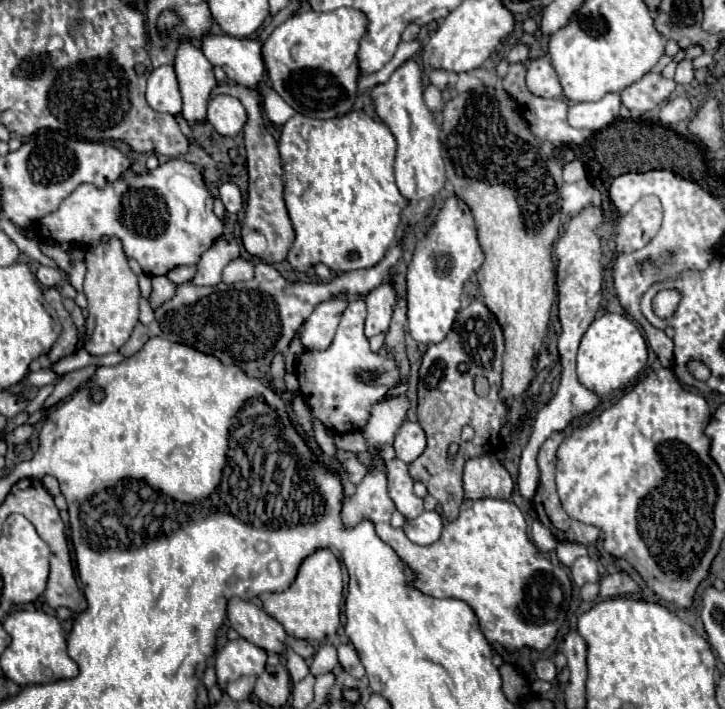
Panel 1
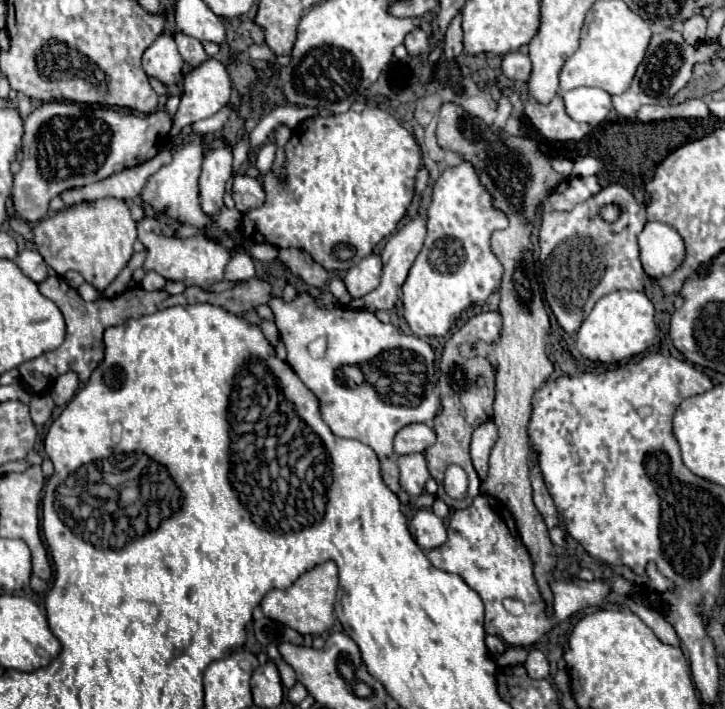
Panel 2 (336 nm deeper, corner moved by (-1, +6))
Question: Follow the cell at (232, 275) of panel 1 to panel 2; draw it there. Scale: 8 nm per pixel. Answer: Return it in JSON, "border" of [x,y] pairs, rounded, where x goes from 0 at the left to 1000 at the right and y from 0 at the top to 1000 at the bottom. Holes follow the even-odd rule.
{"border":[[[337,354],[320,357],[320,365],[312,374],[309,391],[314,396],[342,396],[350,391],[350,368]]]}

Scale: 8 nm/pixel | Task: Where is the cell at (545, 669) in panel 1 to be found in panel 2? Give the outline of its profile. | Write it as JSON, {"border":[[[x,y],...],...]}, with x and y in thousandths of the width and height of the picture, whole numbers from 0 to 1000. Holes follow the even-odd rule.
{"border":[[[734,915],[731,918],[728,929],[723,932],[723,941],[726,941],[726,949],[728,949],[731,958],[753,958],[756,949],[759,949],[756,929],[745,915]]]}

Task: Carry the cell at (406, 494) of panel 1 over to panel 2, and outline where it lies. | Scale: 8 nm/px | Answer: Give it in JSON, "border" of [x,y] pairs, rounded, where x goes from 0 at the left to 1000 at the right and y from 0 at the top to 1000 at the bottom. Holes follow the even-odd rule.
{"border":[[[568,639],[568,642],[554,642],[549,645],[552,656],[552,681],[554,690],[566,698],[579,698],[585,693],[585,684],[593,673],[588,661],[588,647],[585,639]]]}

